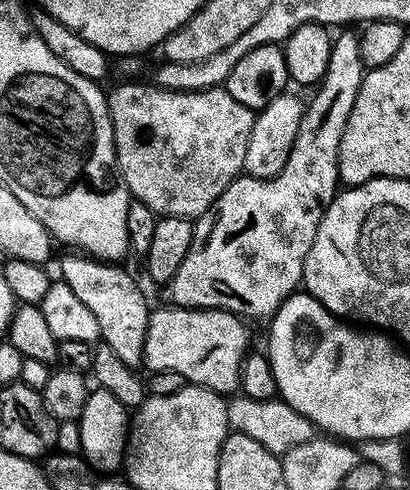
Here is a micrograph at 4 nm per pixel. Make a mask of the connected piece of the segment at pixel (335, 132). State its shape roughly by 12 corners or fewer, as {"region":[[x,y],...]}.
{"region":[[334,35],[275,178],[194,219],[174,305],[267,320],[300,289],[365,73]]}

